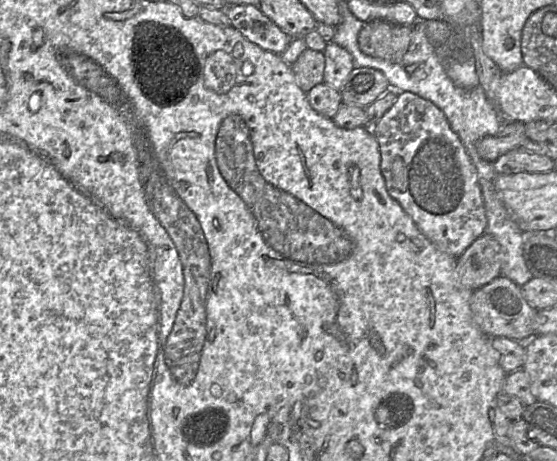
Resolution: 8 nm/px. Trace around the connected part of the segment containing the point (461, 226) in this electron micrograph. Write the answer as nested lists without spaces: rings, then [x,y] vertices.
[[[398,92],[393,106],[371,131],[379,144],[380,168],[389,195],[430,242],[441,251],[458,258],[475,239],[486,232],[487,218],[476,167],[444,113],[429,100],[414,93]]]

